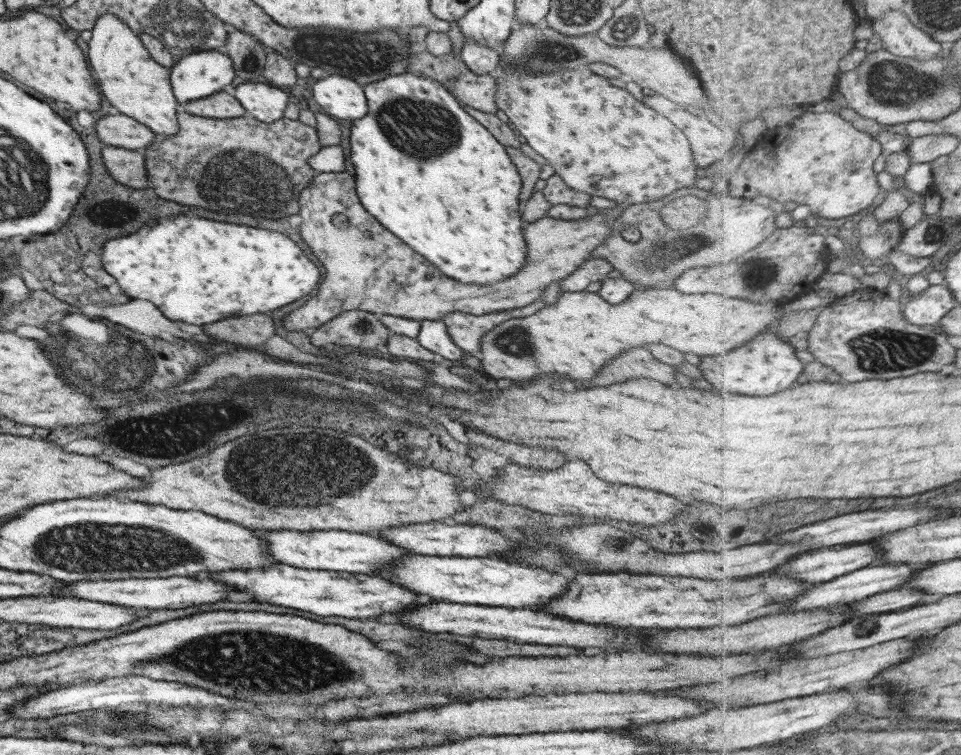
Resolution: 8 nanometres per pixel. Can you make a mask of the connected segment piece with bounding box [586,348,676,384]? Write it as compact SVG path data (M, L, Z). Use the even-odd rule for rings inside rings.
M632 348L624 354L620 354L618 358L610 360L604 368L604 374L600 374L594 380L588 380L586 384L618 384L630 378L654 378L660 380L662 384L670 384L674 380L674 368L658 362L648 350L642 348Z

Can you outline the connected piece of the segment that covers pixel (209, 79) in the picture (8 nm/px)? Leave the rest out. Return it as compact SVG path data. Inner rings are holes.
M214 50L183 57L176 64L174 63L170 69L172 90L180 104L230 89L230 83L236 76L233 60L226 53Z

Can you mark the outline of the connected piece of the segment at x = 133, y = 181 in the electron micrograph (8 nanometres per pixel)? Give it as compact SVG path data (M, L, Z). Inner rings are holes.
M105 145L102 149L102 158L108 172L120 184L137 189L150 186L146 164L144 164L144 153L141 150Z

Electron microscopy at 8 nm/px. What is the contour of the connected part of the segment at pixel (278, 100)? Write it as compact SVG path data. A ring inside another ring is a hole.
M247 81L230 91L240 101L247 116L264 123L282 119L289 103L288 94L269 83Z

